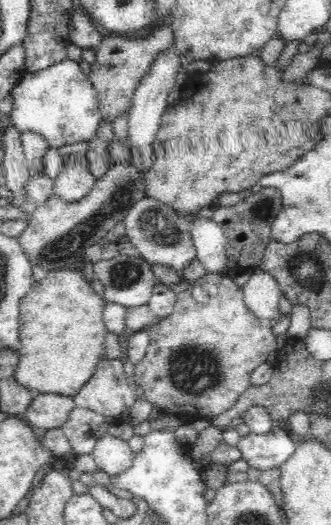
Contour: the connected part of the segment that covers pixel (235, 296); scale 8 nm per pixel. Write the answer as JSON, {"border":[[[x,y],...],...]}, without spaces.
{"border":[[[207,273],[204,277],[187,283],[183,291],[177,294],[174,311],[170,315],[163,317],[152,325],[148,325],[146,330],[150,334],[150,343],[142,359],[134,364],[133,370],[138,391],[142,393],[142,396],[146,401],[150,402],[154,408],[162,408],[164,413],[172,413],[173,410],[174,413],[192,413],[192,415],[196,415],[199,418],[214,417],[214,419],[216,419],[237,404],[238,399],[251,386],[250,375],[252,375],[254,369],[266,361],[266,357],[268,357],[271,351],[277,349],[276,338],[274,334],[272,334],[271,328],[269,324],[259,320],[258,317],[250,311],[250,308],[244,303],[243,291],[238,288],[236,282],[232,282],[230,276]]]}

